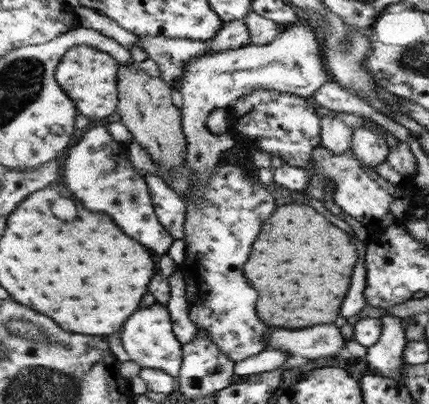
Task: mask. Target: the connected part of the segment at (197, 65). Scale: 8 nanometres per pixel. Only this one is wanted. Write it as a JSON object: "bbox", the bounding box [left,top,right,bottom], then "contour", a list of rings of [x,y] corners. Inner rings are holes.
{"bbox":[179,20,330,193],"contour":[[[295,20],[276,37],[276,40],[266,45],[257,46],[251,43],[238,49],[208,52],[199,58],[192,58],[184,71],[179,88],[179,106],[183,116],[183,131],[187,138],[187,153],[185,159],[195,172],[195,190],[201,193],[203,185],[214,173],[216,164],[221,161],[223,151],[234,145],[232,135],[214,134],[208,130],[206,119],[214,109],[226,109],[243,95],[252,90],[267,89],[282,93],[297,95],[303,98],[312,97],[312,93],[330,81],[324,65],[320,43],[314,27],[308,22]]]}

